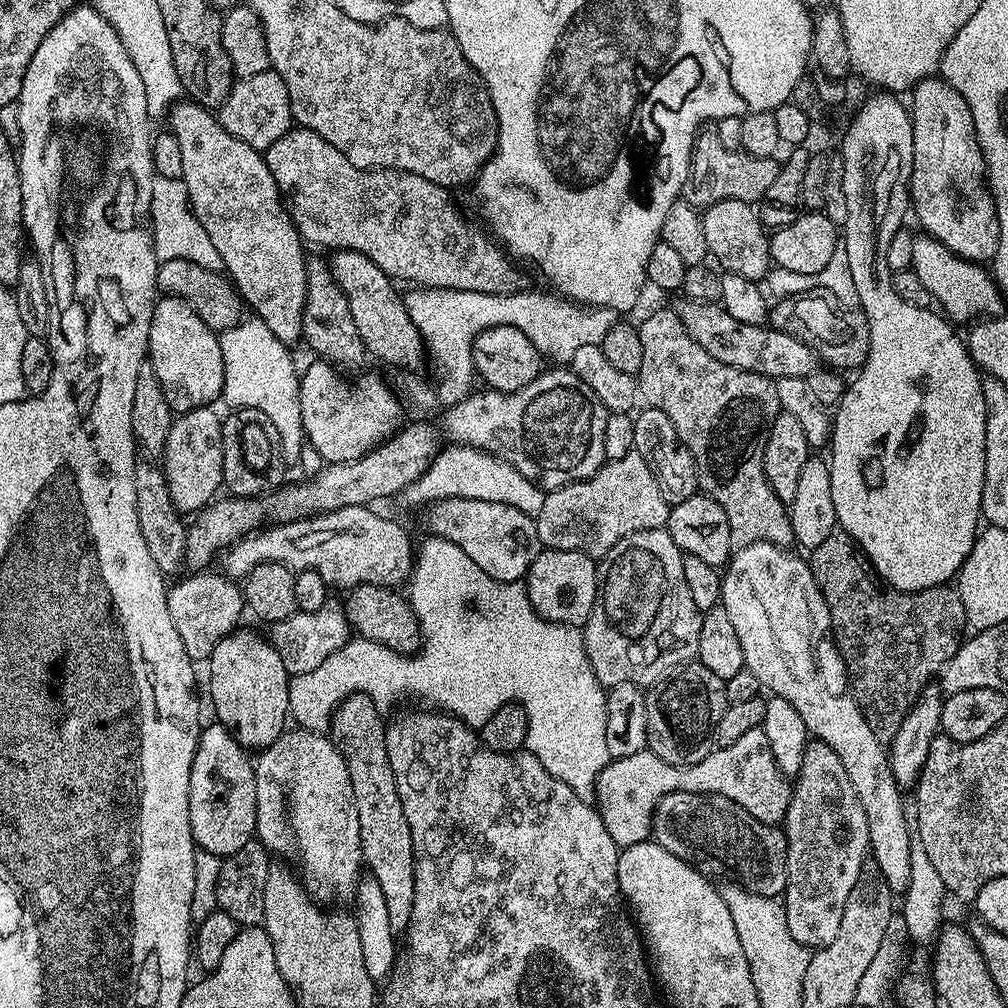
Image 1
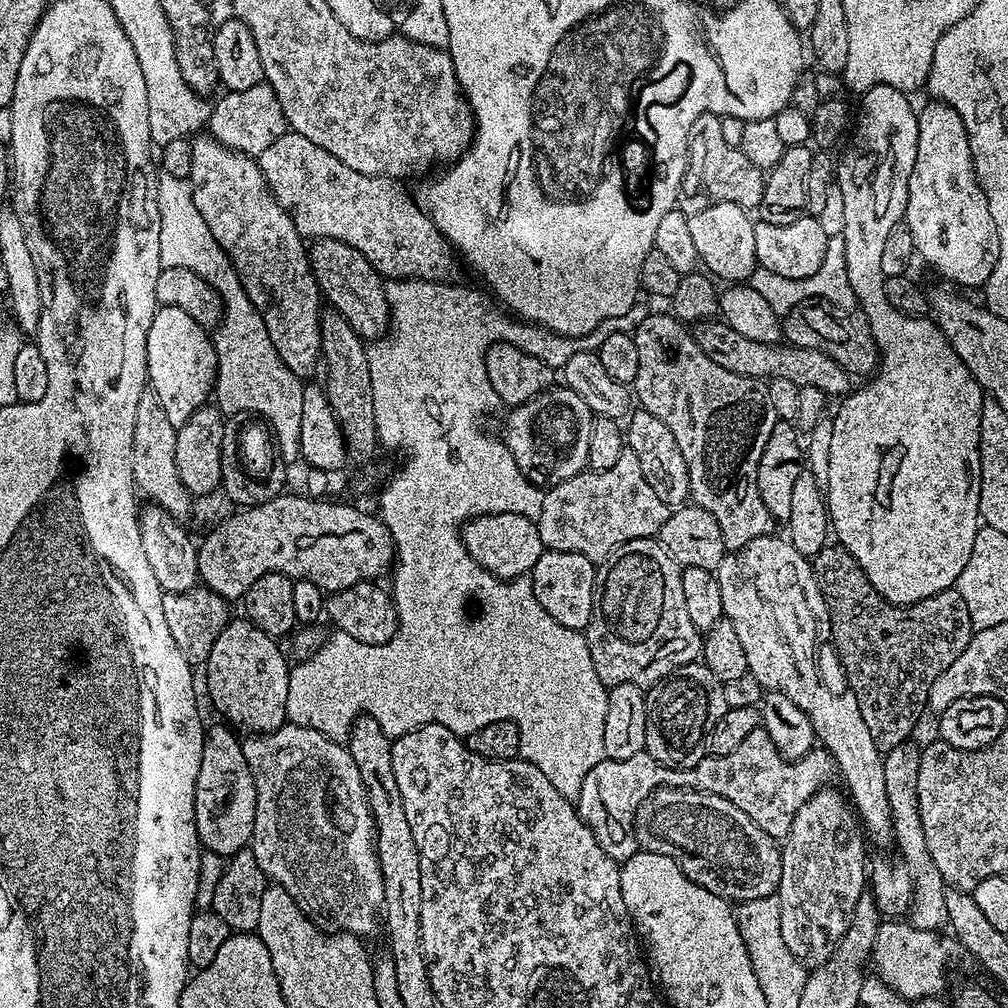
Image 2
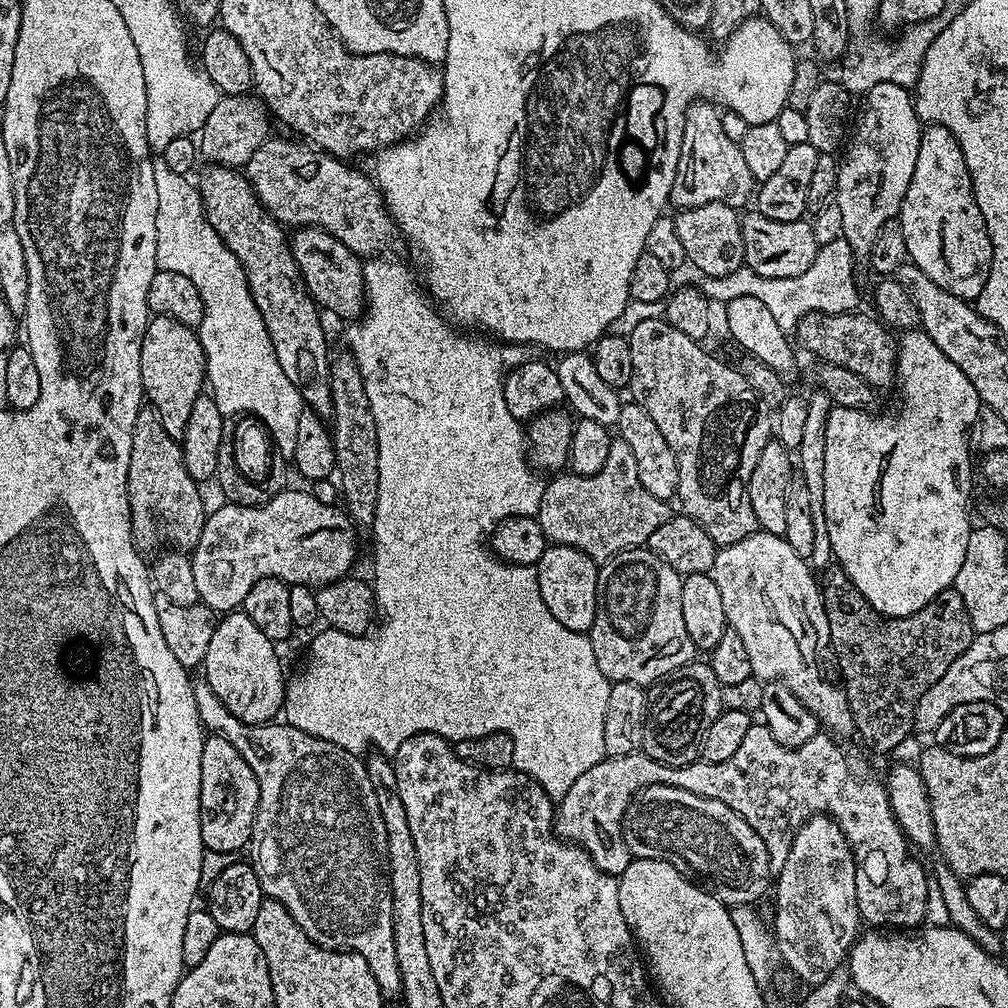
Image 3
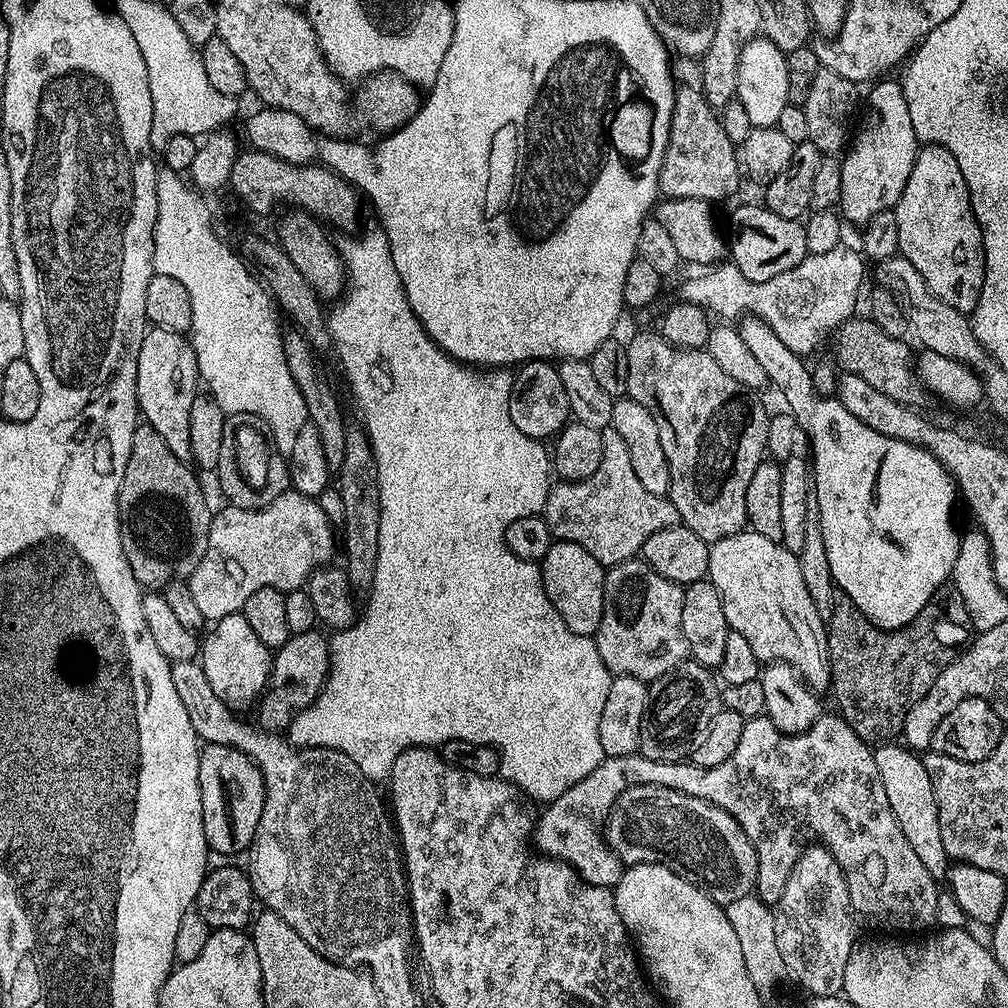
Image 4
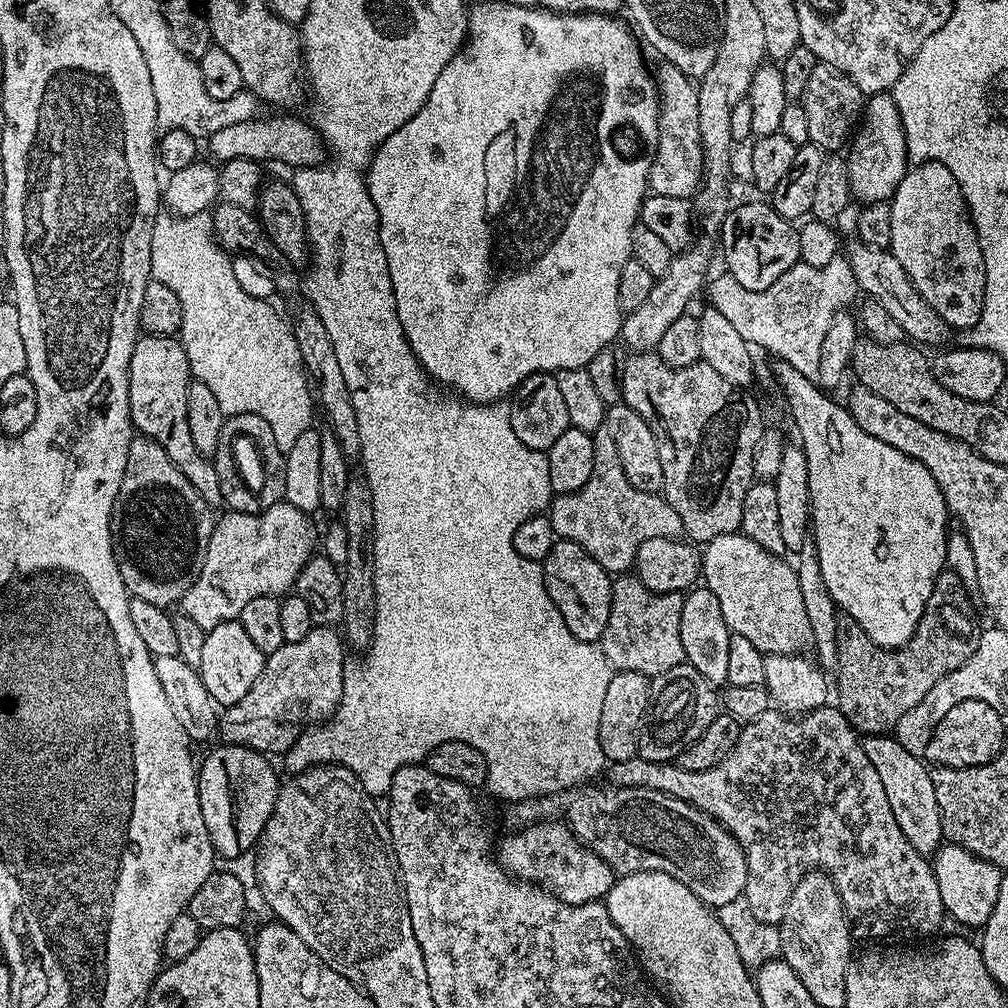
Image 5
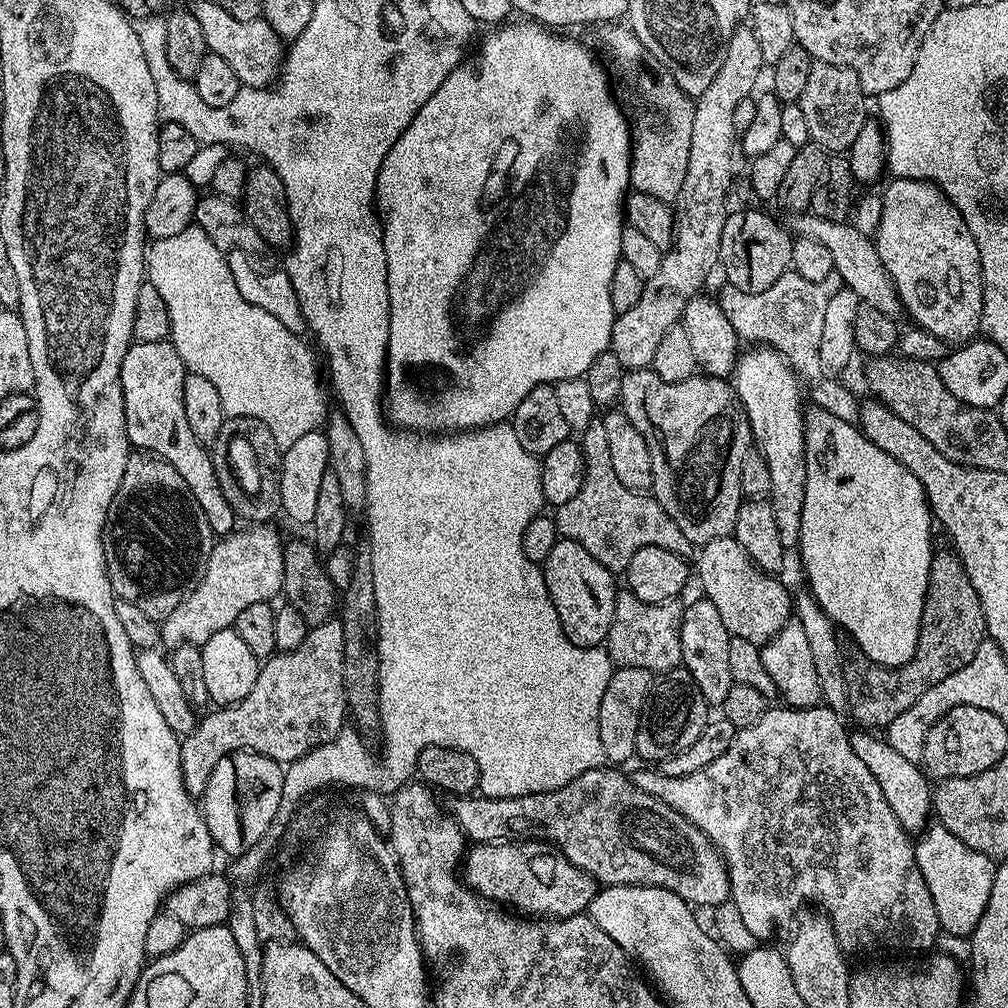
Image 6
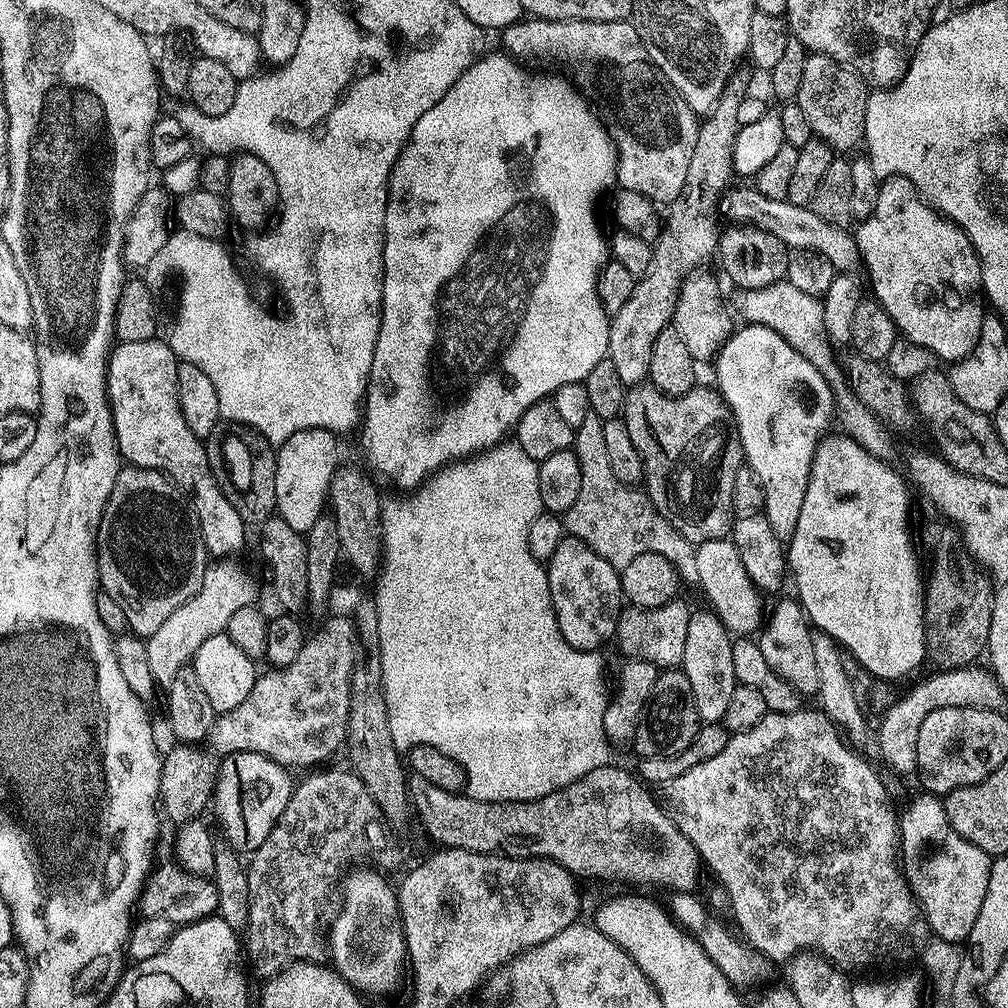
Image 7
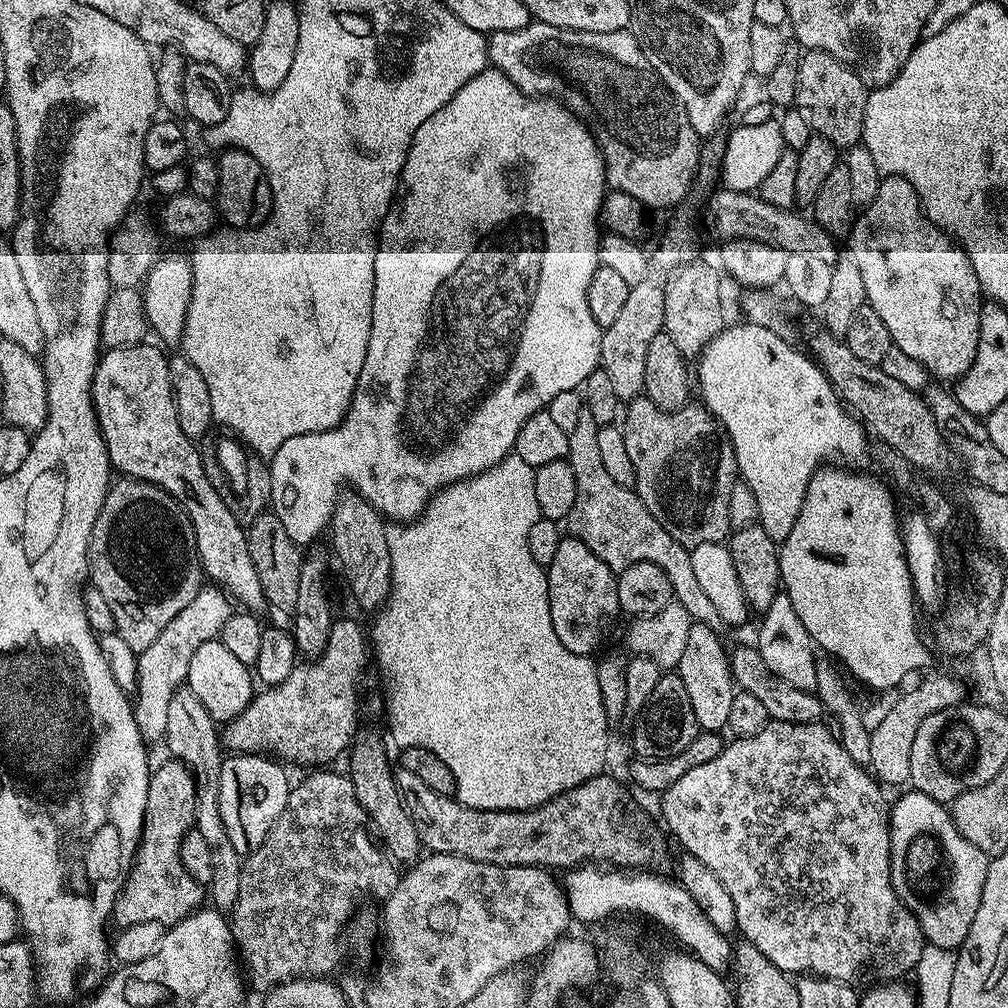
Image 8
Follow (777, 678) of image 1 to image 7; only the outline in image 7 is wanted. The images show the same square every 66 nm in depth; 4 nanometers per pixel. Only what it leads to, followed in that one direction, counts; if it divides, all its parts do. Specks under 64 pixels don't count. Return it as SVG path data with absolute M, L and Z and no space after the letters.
M731 539L697 544L696 557L698 558L698 588L704 591L705 598L713 604L709 605L720 621L726 625L728 631L740 638L759 633L766 620L765 597L760 589L754 586L754 582L750 582L750 574L746 574L746 566L742 566L742 558L738 558L738 550L732 545Z

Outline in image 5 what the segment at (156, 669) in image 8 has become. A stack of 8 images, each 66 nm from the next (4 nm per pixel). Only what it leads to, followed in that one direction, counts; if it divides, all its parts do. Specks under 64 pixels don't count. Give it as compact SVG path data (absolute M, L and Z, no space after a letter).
M279 502L280 504L272 504L265 507L258 514L242 514L241 512L234 512L231 510L225 511L224 517L217 519L212 526L212 533L210 534L210 546L206 550L206 562L202 562L202 574L198 574L198 578L194 582L194 586L190 586L190 590L184 595L182 601L183 615L193 619L198 626L205 630L218 626L227 620L234 620L240 617L242 609L245 608L246 602L251 602L254 598L262 598L263 596L274 596L277 598L283 597L285 594L293 591L298 574L306 566L306 562L312 559L314 553L318 548L318 532L316 536L316 528L312 525L313 517L309 513L298 510L298 506L289 504L287 502Z

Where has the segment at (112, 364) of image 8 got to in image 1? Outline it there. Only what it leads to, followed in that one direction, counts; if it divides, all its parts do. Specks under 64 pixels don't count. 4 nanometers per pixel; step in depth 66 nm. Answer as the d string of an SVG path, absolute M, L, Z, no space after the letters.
M161 295L157 299L150 322L147 359L154 366L162 394L166 394L166 402L173 413L207 408L221 399L224 363L219 335L212 332L182 298Z

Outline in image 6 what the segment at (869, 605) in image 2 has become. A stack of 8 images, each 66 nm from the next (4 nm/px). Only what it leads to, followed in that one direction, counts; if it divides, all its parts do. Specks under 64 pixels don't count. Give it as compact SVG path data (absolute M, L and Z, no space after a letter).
M937 551L933 555L932 569L928 575L928 589L922 610L920 633L918 634L918 646L914 650L910 662L906 662L901 668L883 668L863 654L847 657L844 666L845 682L848 687L846 708L848 712L852 711L852 716L860 723L857 725L861 729L887 729L888 724L894 722L894 718L898 718L898 714L902 714L902 710L910 710L910 706L914 706L914 702L918 702L918 698L922 698L922 694L926 694L926 690L930 690L930 686L942 682L942 678L946 678L950 674L954 674L954 670L966 666L966 662L970 662L974 658L978 646L986 638L982 602L962 566L960 557L956 555L955 551L947 551Z

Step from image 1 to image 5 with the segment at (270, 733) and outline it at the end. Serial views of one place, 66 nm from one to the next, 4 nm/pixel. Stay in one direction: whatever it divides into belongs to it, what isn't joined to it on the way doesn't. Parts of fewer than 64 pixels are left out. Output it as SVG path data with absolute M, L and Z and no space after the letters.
M239 619L227 620L218 626L205 631L202 647L202 662L199 666L200 681L210 690L217 705L237 704L246 694L250 694L250 686L258 682L258 674L264 669L266 653L254 646L250 634L242 630Z

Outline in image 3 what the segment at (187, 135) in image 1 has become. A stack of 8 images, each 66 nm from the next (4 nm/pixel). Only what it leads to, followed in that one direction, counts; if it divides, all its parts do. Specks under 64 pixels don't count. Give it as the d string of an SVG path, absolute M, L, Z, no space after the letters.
M212 166L208 170L198 180L204 213L218 238L222 238L222 242L236 255L246 274L254 306L258 306L258 314L262 314L266 322L270 342L274 342L278 366L282 366L286 378L294 382L307 411L314 413L319 420L331 421L334 398L330 396L332 369L328 356L328 336L324 333L323 322L316 317L316 304L301 281L285 229L261 206L247 176L229 167Z

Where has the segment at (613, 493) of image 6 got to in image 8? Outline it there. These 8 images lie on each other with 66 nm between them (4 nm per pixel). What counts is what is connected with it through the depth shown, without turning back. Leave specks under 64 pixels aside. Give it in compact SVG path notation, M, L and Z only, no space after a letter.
M586 410L582 418L578 418L574 431L568 433L569 466L574 470L574 482L578 486L578 495L574 498L574 506L566 518L566 524L572 527L571 535L581 540L585 546L614 574L619 574L623 568L634 562L654 562L666 570L670 578L672 595L675 603L686 609L698 624L705 624L714 629L721 627L722 621L718 610L714 610L714 602L702 591L698 577L694 574L692 553L668 533L668 528L662 526L650 510L640 501L640 496L632 488L618 486L614 478L602 466L602 457L598 450L598 430L601 425L590 418Z

